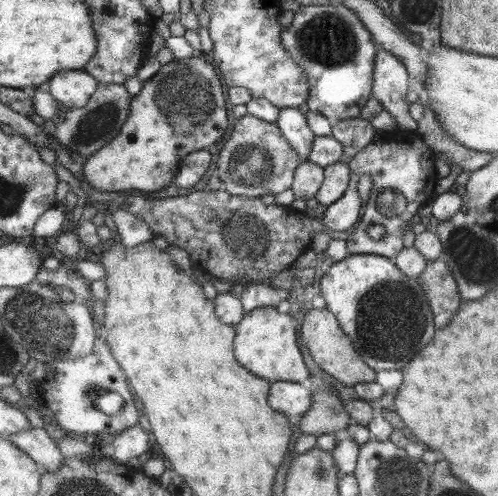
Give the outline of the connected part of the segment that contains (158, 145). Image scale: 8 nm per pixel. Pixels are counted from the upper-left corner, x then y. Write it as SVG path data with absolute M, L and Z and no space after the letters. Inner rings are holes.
M193 55L181 60L173 59L161 65L141 84L139 92L130 98L128 113L116 134L117 138L113 138L109 144L87 156L87 160L81 167L83 178L91 188L101 192L123 190L153 192L168 186L177 172L179 162L189 152L206 149L219 140L219 136L223 134L223 128L227 126L225 112L227 110L225 110L221 82L213 66L207 64L205 60L193 58Z

